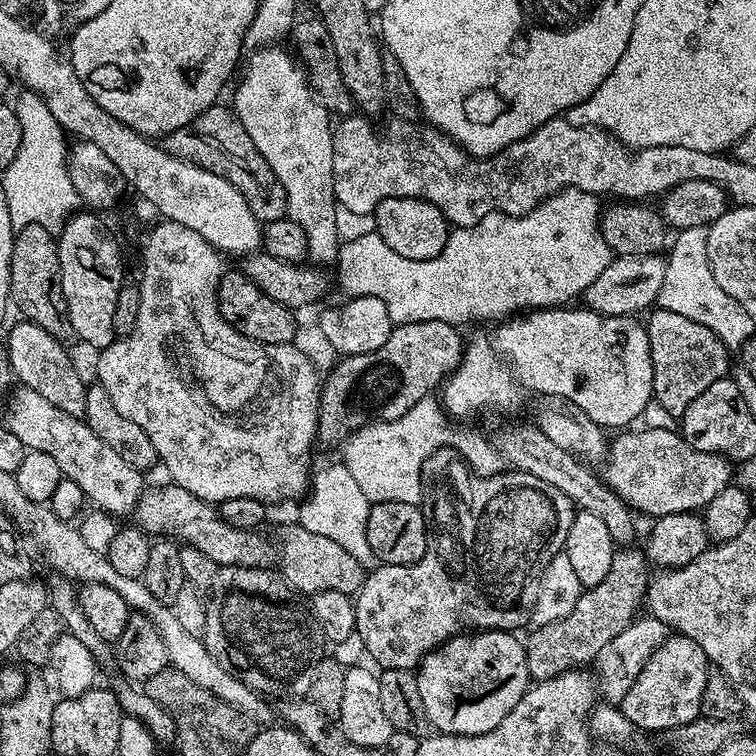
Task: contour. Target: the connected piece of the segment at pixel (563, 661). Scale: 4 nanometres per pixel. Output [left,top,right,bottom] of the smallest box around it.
[527,546,650,681]

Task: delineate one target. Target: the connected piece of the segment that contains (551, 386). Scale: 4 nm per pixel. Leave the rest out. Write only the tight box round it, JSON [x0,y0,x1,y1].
[442,306,654,430]

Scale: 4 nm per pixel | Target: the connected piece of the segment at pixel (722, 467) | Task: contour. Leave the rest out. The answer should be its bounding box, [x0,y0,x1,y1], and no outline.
[602,427,733,518]

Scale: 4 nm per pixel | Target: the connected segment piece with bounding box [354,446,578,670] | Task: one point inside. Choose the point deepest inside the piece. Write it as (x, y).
(494, 537)

